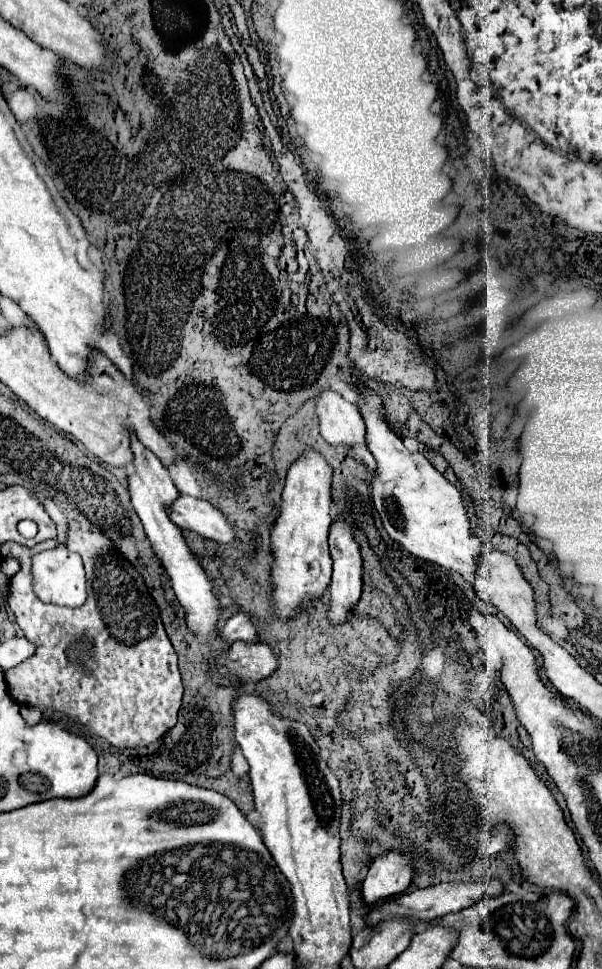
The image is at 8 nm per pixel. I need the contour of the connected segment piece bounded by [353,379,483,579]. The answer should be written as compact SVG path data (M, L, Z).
M357 379L353 385L359 395L357 405L367 427L365 439L377 461L377 471L371 481L371 497L385 531L411 555L437 563L445 569L453 569L465 579L471 579L477 569L477 557L483 553L483 543L471 531L459 489L453 487L419 451L409 451L401 437L389 429L385 423L383 401L373 389L365 387Z

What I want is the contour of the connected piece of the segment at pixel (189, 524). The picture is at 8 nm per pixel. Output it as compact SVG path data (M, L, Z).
M179 495L167 509L169 519L179 529L189 529L217 543L233 543L235 531L227 519L209 503L197 497Z

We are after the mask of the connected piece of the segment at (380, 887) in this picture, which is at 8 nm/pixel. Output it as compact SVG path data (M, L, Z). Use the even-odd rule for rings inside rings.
M389 851L387 855L377 857L363 881L363 901L367 905L373 905L377 901L403 893L415 875L409 863L409 857L401 855L399 851Z

